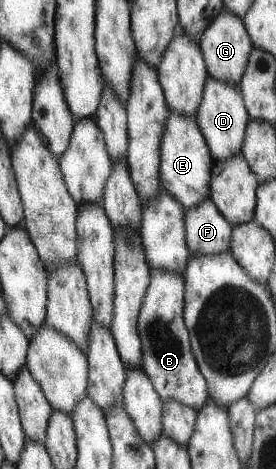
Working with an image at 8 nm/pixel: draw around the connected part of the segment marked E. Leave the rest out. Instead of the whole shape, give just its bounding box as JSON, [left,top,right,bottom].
[158,111,213,209]

